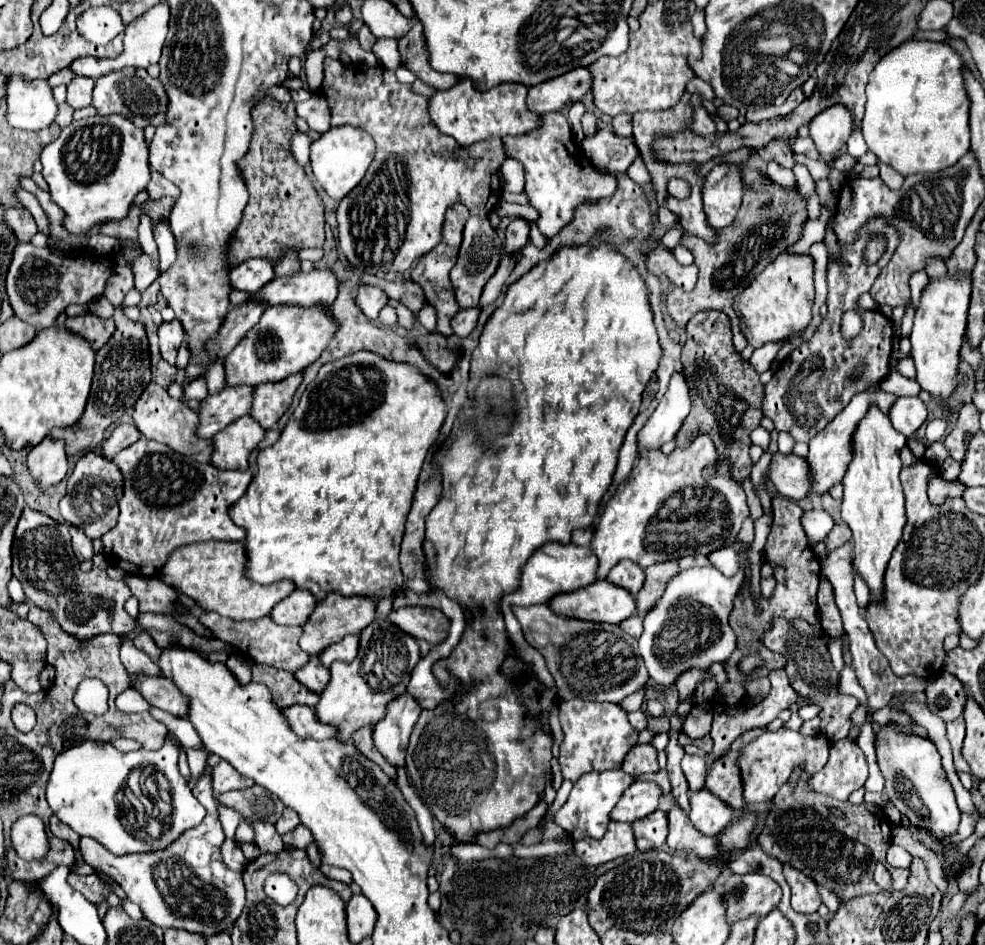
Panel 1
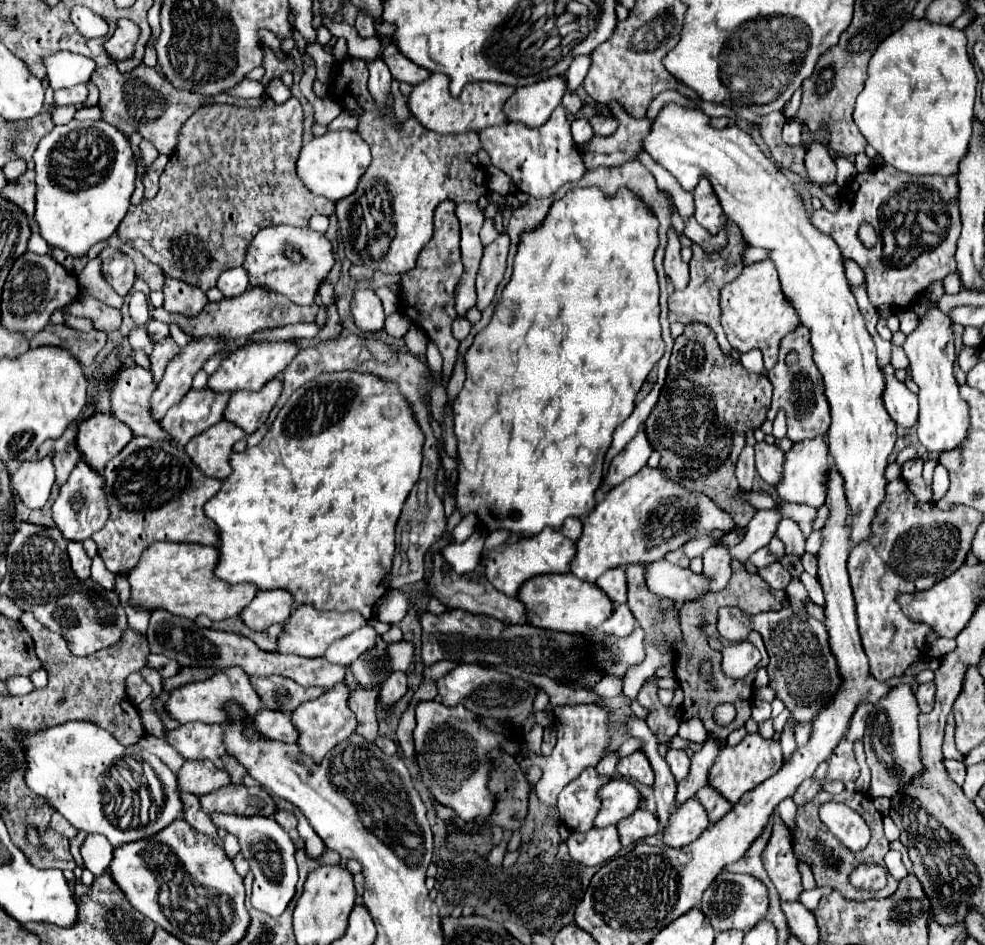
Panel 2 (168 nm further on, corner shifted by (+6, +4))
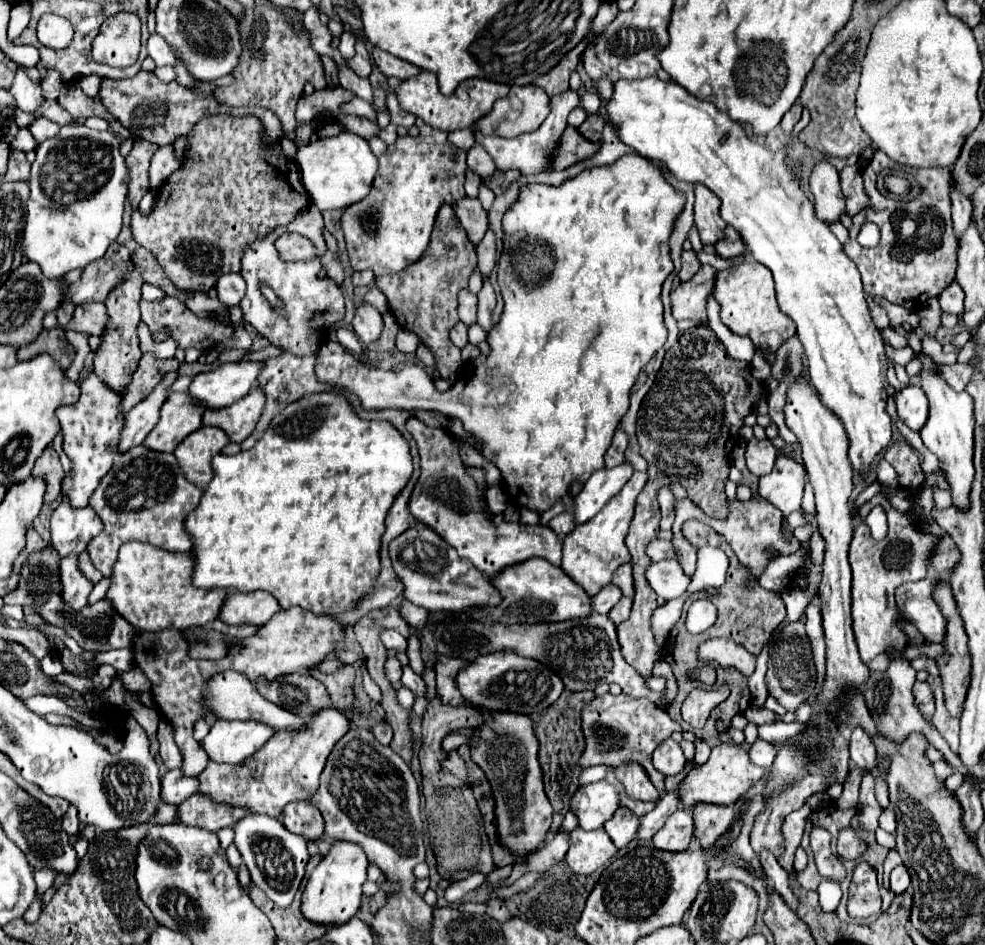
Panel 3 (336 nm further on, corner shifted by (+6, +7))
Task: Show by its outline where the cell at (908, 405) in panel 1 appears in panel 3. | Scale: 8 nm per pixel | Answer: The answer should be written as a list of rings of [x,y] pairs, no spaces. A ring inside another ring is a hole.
[[[906,386],[896,394],[896,406],[902,422],[910,430],[920,432],[928,420],[928,398],[924,390],[920,386]]]

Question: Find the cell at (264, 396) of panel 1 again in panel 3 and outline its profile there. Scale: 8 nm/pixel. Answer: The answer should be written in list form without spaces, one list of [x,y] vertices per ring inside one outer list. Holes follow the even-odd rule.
[[[252,388],[242,400],[228,408],[206,410],[202,416],[204,426],[216,426],[226,432],[230,442],[246,440],[264,410],[264,394],[258,388]]]

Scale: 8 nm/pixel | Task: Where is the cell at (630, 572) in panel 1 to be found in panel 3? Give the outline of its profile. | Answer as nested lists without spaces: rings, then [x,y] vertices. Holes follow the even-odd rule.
[[[610,584],[606,588],[602,588],[594,598],[592,598],[592,610],[598,614],[608,614],[608,610],[622,598],[622,592]]]

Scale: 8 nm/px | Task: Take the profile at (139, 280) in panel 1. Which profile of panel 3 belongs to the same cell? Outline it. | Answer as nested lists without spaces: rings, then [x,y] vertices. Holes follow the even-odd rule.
[[[118,242],[110,244],[108,252],[98,262],[92,262],[84,268],[80,282],[74,282],[66,288],[64,300],[68,298],[74,304],[104,302],[108,292],[124,278],[130,266],[130,252]]]

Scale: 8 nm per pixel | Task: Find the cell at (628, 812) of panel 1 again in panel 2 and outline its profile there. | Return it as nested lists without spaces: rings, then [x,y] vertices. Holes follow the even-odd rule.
[[[612,779],[600,789],[602,807],[594,819],[594,827],[616,825],[620,819],[628,817],[640,807],[640,791],[626,779]]]

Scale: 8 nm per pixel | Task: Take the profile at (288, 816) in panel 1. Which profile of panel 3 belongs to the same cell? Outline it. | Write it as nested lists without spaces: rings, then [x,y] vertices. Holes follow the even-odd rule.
[[[290,802],[284,808],[284,826],[306,840],[320,840],[324,836],[322,814],[310,802]]]

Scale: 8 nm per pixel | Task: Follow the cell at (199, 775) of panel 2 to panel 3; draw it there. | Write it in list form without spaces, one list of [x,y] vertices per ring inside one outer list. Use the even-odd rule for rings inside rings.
[[[170,770],[162,778],[162,802],[178,806],[184,798],[198,792],[198,778],[182,776],[182,770]]]

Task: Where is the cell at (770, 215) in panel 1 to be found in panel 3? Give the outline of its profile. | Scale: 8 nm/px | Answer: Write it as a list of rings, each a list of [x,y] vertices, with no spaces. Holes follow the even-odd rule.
[[[702,266],[692,280],[682,282],[670,294],[674,320],[690,318],[706,322],[706,296],[714,290],[714,282],[716,282],[716,270],[708,266]]]

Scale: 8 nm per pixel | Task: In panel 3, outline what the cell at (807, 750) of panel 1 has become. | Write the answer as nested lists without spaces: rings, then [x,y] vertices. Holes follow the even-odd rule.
[[[732,742],[718,744],[712,748],[712,754],[708,762],[696,764],[680,782],[678,786],[678,798],[682,808],[692,808],[700,802],[704,804],[718,804],[718,806],[732,806],[752,784],[762,780],[766,770],[762,766],[756,766],[750,762],[748,752]]]

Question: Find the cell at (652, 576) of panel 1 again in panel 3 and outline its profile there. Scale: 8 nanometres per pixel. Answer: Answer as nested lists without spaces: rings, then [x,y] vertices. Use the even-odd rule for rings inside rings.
[[[626,562],[622,564],[616,572],[614,572],[614,578],[612,578],[614,586],[618,586],[622,590],[624,596],[632,596],[634,594],[634,580],[632,580],[632,564]]]

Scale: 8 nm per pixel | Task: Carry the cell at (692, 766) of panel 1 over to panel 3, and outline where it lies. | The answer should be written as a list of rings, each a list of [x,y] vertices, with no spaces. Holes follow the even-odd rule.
[[[668,738],[666,742],[662,742],[654,754],[652,754],[652,764],[656,770],[660,770],[660,774],[664,776],[674,776],[680,774],[686,766],[686,758],[682,754],[680,744],[676,744],[672,738]]]

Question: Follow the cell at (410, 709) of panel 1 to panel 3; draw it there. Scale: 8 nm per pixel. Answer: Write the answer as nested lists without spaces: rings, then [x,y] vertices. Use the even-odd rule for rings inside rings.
[[[388,656],[388,658],[386,658],[384,674],[386,674],[386,678],[388,678],[392,684],[400,680],[400,676],[402,676],[402,666],[400,666],[400,660],[398,660],[396,656]]]

